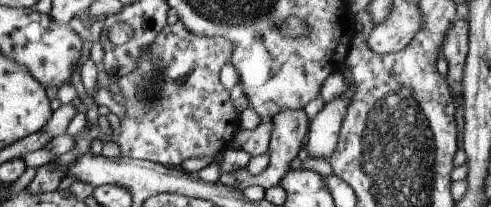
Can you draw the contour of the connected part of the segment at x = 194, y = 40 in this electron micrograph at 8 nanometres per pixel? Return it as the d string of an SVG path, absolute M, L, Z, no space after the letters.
M177 21L165 28L155 40L141 51L135 68L118 77L118 88L124 107L124 118L119 120L118 130L106 134L120 148L118 157L149 161L162 167L176 167L195 157L213 157L228 146L228 142L240 130L239 114L232 106L228 90L219 82L219 70L229 62L231 45L223 37L204 37L190 33Z

